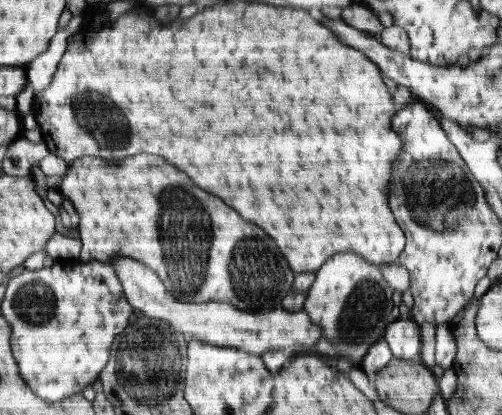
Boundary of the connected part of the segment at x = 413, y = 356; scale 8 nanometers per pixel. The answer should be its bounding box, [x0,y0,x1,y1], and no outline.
[384,318,421,360]

